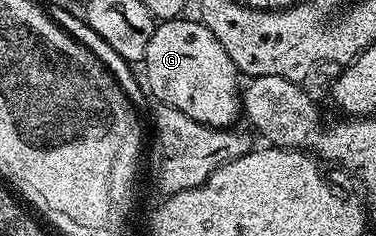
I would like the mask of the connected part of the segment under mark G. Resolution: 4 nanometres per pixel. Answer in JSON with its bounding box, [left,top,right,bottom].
[144,16,240,128]

